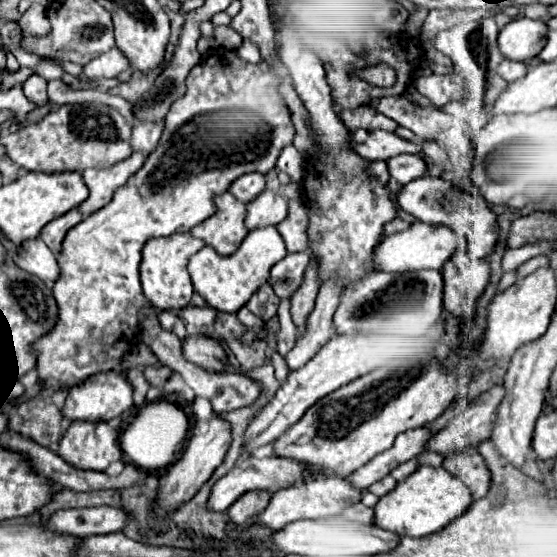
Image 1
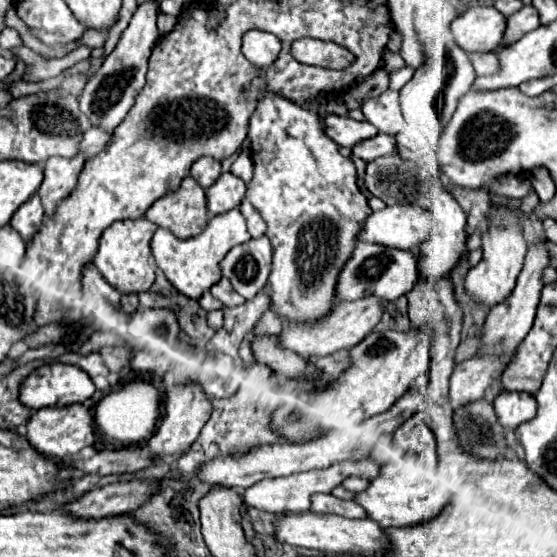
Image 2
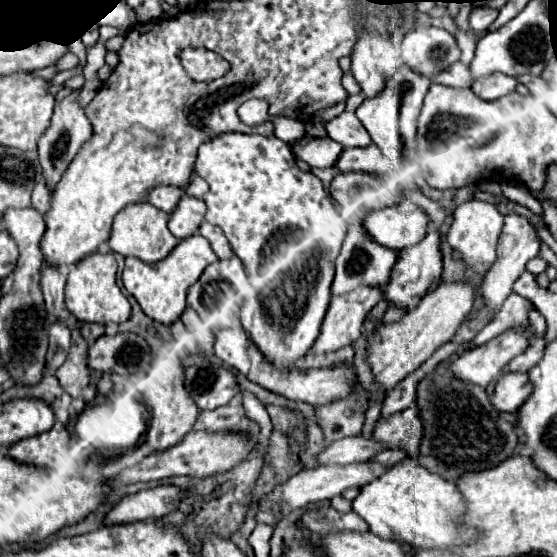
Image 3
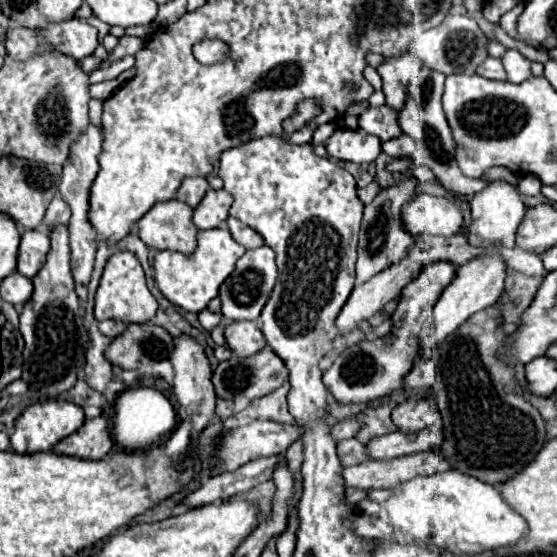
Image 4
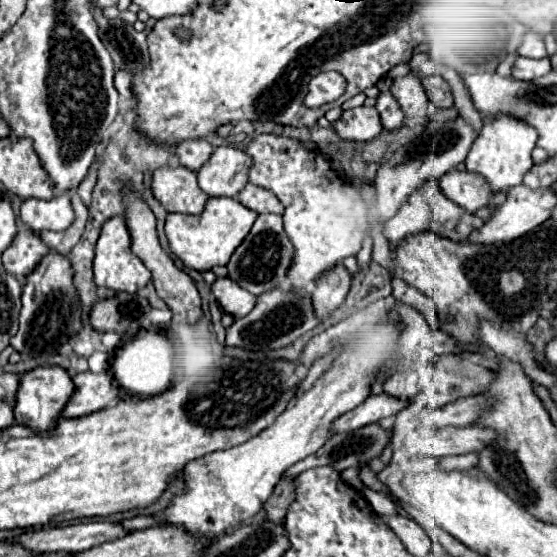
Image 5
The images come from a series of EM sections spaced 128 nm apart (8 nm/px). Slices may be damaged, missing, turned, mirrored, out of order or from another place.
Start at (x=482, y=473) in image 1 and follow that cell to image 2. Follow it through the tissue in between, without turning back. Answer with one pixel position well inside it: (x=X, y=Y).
(x=414, y=435)

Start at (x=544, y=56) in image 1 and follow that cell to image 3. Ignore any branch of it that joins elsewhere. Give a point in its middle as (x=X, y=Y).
(x=480, y=19)

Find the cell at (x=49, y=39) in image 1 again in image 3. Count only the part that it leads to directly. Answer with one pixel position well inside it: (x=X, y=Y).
(x=4, y=56)

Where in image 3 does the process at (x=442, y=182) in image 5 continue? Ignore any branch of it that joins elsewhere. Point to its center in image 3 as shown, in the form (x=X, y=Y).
(x=397, y=227)

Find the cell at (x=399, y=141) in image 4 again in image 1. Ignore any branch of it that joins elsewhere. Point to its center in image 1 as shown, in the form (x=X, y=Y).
(x=407, y=168)

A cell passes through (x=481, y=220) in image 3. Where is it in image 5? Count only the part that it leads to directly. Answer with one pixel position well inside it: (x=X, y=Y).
(x=502, y=154)

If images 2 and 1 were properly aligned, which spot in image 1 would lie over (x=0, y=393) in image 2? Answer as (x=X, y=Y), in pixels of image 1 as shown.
(x=32, y=405)

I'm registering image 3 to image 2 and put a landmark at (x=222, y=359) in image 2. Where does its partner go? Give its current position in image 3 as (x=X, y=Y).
(x=209, y=374)

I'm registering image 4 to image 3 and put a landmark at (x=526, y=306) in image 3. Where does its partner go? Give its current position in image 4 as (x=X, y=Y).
(x=545, y=298)

